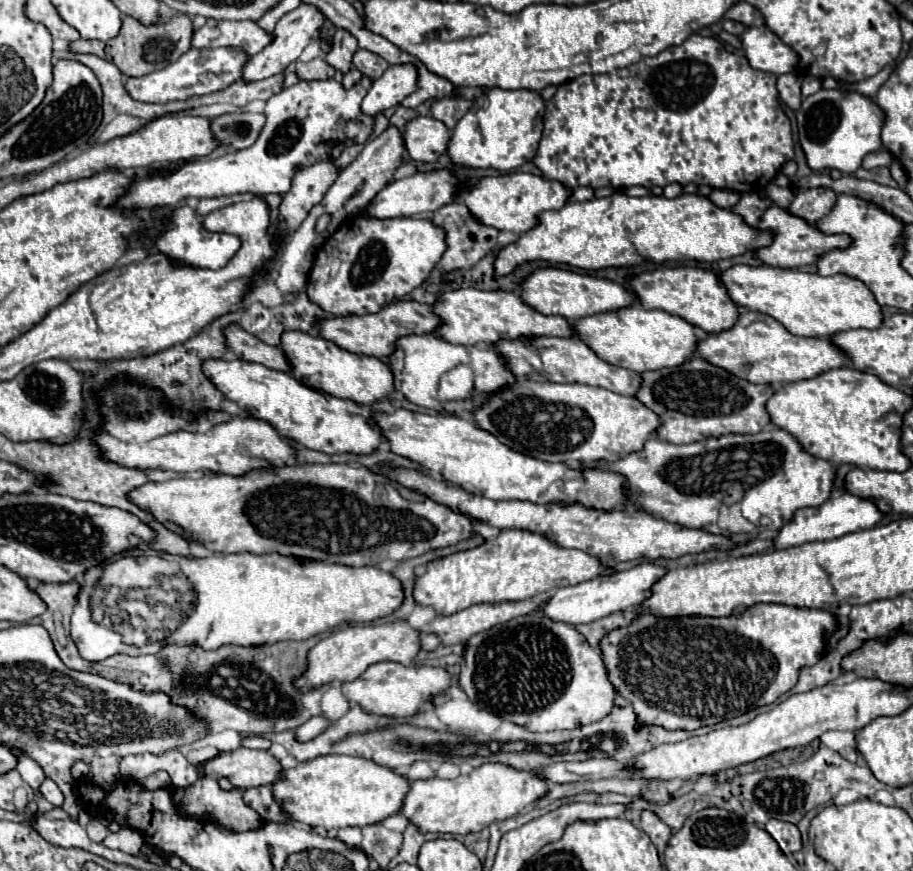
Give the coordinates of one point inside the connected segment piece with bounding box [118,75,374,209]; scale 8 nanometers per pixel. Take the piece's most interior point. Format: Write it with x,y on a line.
304,122

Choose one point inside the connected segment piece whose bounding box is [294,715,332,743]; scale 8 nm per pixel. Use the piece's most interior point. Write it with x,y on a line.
313,728

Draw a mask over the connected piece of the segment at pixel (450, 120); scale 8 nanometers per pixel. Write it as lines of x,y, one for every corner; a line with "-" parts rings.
444,97
444,99
438,99
434,101
430,113
434,119
442,121
450,131
456,127
458,119
470,109
470,101
468,99
450,99
450,97

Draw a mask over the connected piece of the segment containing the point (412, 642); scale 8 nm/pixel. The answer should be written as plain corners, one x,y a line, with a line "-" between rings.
390,621
384,625
350,625
344,627
330,637
322,639
308,655
308,671
302,679
296,679
302,691
310,687
320,687
324,683
338,681
354,681
370,663
380,661
396,661
402,665
412,665
414,657
420,651
420,633
408,625
408,621

